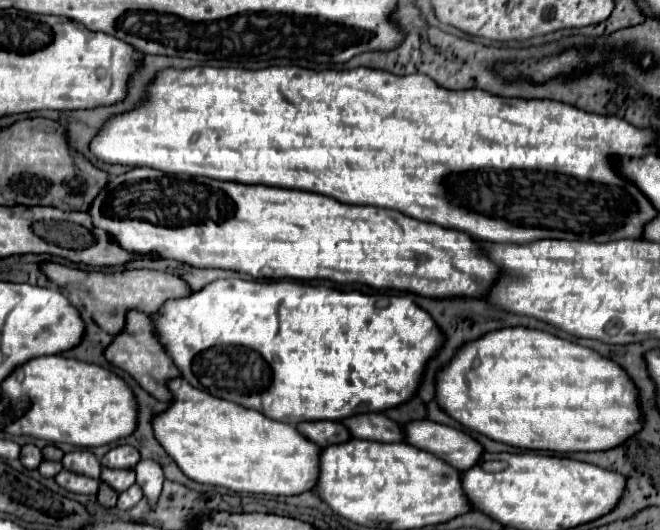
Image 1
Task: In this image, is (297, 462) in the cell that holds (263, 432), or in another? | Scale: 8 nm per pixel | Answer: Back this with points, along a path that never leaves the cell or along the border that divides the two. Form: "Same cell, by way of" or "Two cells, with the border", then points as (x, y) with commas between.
Same cell, by way of (273, 459)

